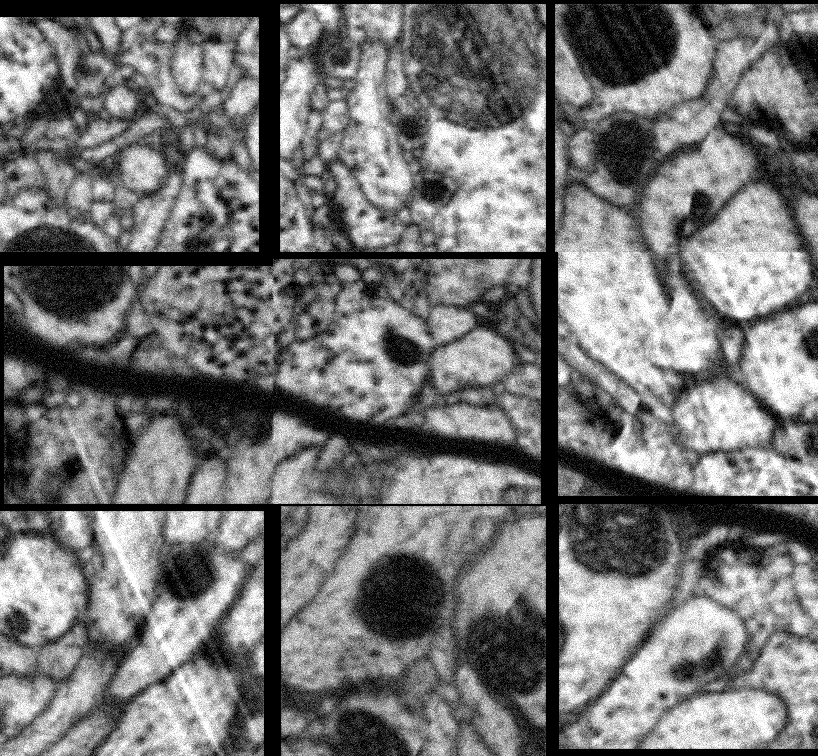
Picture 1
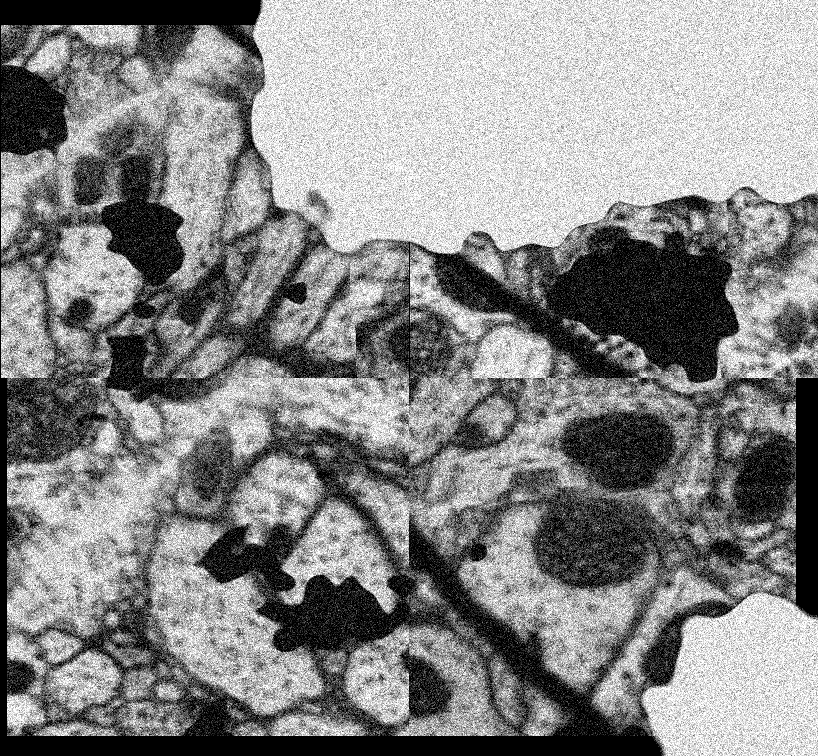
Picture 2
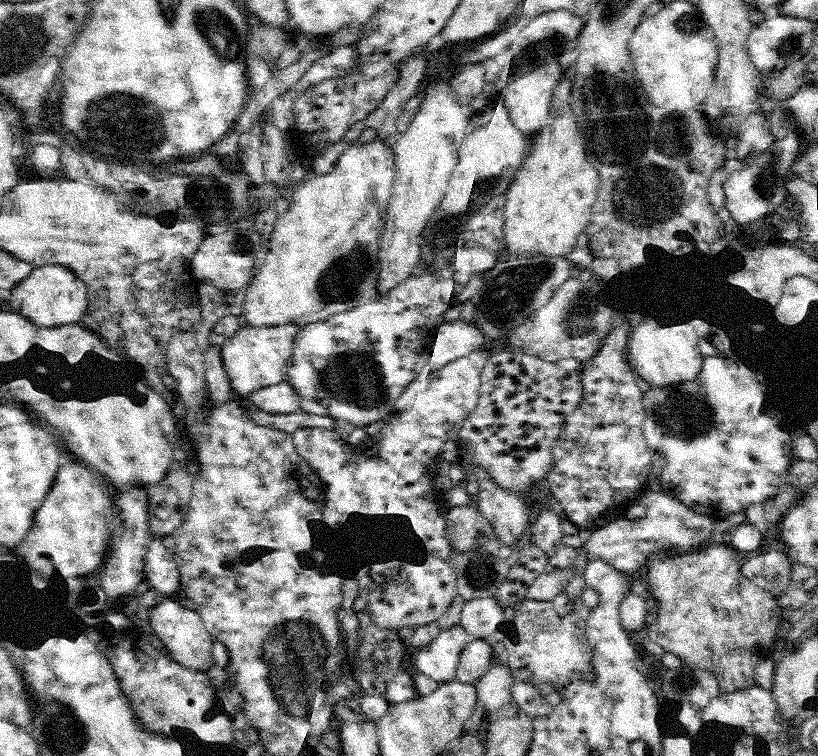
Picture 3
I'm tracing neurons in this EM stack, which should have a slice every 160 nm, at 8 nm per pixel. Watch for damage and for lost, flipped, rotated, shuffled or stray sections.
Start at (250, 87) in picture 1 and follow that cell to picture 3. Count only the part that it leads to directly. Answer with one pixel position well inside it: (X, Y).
(481, 617)

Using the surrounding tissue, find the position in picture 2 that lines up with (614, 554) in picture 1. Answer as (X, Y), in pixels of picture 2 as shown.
(594, 563)

